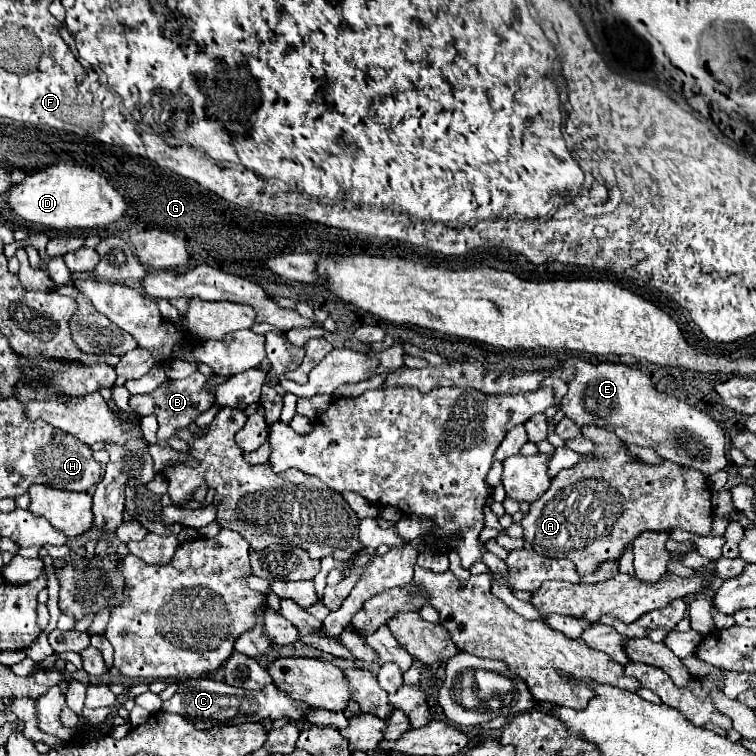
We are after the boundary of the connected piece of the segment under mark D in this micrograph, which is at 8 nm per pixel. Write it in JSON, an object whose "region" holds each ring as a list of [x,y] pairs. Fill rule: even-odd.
{"region":[[[73,163],[51,165],[43,171],[27,175],[23,181],[15,183],[9,191],[5,191],[1,197],[7,209],[13,211],[13,215],[49,229],[105,227],[121,219],[123,213],[127,211],[125,199],[115,187],[109,185],[109,181],[105,181],[103,175]]]}

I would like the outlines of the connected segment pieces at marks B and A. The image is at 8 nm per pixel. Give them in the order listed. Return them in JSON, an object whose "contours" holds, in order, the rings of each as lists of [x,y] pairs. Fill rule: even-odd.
{"contours":[[[[199,371],[193,373],[187,379],[166,380],[159,386],[159,389],[152,394],[137,394],[131,395],[129,399],[129,411],[135,411],[137,415],[145,417],[145,415],[155,415],[159,421],[159,445],[167,445],[165,439],[173,437],[177,427],[187,427],[189,423],[195,421],[197,415],[201,415],[203,411],[207,411],[211,407],[211,397],[213,391],[205,391],[205,383],[209,379],[205,375],[201,375]]],[[[583,425],[581,435],[595,443],[595,447],[585,453],[587,459],[569,469],[561,469],[557,477],[551,479],[549,491],[533,501],[531,509],[521,519],[523,537],[533,545],[535,553],[549,559],[569,559],[579,575],[587,575],[595,573],[605,561],[619,561],[627,543],[633,543],[645,531],[683,529],[705,537],[711,535],[711,489],[707,487],[707,479],[701,471],[667,459],[657,465],[645,463],[639,457],[633,457],[625,445],[615,439],[617,435],[613,431],[597,425]]]]}

